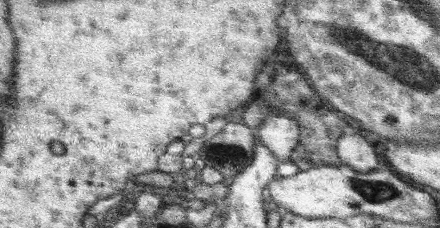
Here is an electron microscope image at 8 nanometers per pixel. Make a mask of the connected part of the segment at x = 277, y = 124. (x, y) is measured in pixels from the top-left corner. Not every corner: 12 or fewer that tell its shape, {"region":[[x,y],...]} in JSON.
{"region":[[289,113],[267,115],[255,137],[282,162],[300,141]]}

